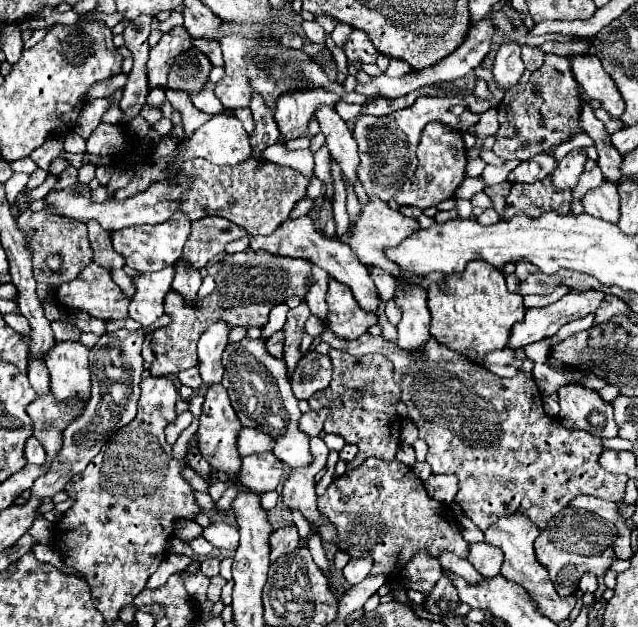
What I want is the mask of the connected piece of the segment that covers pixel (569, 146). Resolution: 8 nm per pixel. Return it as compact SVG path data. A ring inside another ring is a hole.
M585 132L579 133L558 146L557 150L552 153L552 156L559 162L571 150L593 145L593 140Z

